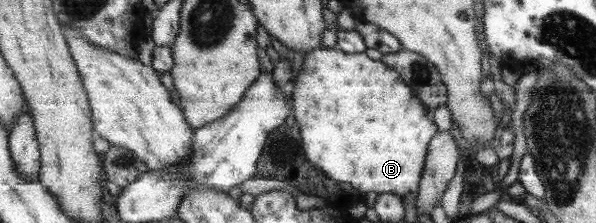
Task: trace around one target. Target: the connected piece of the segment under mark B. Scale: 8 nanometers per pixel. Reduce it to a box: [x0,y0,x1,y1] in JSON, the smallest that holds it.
[291,46,439,200]

